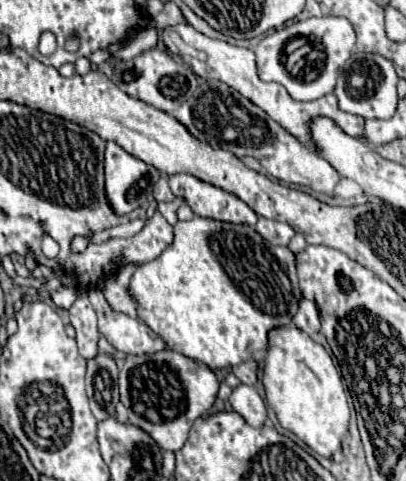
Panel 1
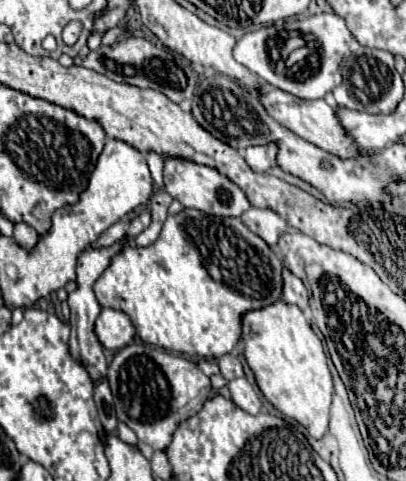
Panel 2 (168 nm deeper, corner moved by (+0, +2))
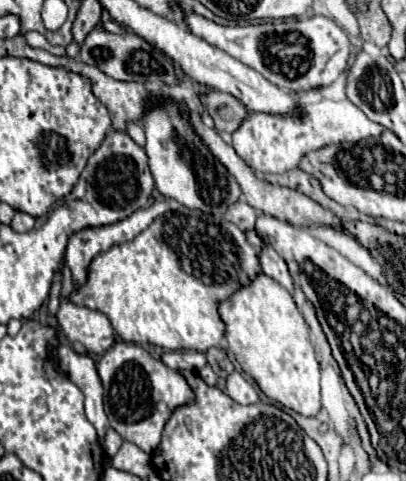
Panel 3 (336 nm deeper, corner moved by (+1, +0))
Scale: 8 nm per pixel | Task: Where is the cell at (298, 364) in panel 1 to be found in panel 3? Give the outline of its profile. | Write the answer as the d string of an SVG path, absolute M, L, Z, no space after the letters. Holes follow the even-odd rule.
M260 274L252 284L240 288L220 304L226 322L226 338L242 370L254 378L260 390L306 418L320 412L320 364L310 344L310 328L298 312L292 294L272 278Z

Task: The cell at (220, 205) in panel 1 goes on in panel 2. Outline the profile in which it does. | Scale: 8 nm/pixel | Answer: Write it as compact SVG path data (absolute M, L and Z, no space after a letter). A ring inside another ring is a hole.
M163 158L163 162L165 162L165 168L163 168L165 190L183 206L197 208L213 216L241 216L245 210L251 208L245 192L227 176L223 176L219 170L205 164L189 162L185 158Z

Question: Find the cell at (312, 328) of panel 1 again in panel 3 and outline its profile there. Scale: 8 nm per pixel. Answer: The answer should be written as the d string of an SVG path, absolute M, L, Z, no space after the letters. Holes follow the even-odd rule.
M264 246L262 250L260 250L260 264L262 264L262 272L266 274L266 276L270 276L272 280L276 280L280 286L284 286L290 294L294 294L294 280L292 280L292 276L290 276L290 272L288 272L288 266L286 266L286 262L274 252L274 248L272 246Z

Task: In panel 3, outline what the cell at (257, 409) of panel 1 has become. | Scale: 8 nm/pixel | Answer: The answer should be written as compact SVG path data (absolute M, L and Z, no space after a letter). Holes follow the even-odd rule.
M234 372L226 378L226 394L238 404L256 404L260 400L254 386L248 384L242 378L242 374L238 374L238 372Z

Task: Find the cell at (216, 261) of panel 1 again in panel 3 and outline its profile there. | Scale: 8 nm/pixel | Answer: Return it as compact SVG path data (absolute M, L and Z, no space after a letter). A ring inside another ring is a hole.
M180 206L158 216L134 240L96 256L86 286L72 292L70 300L104 312L124 342L206 352L226 334L226 324L218 314L220 302L260 274L258 254L236 224Z

